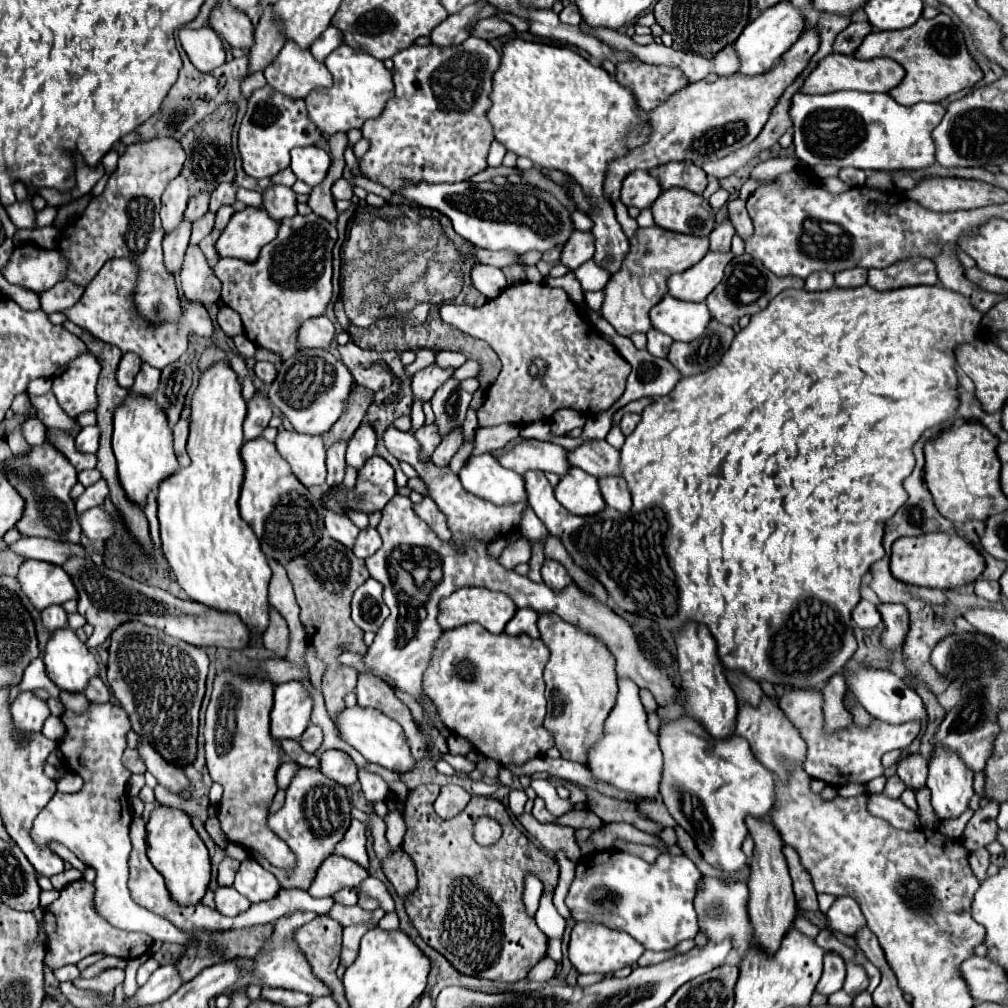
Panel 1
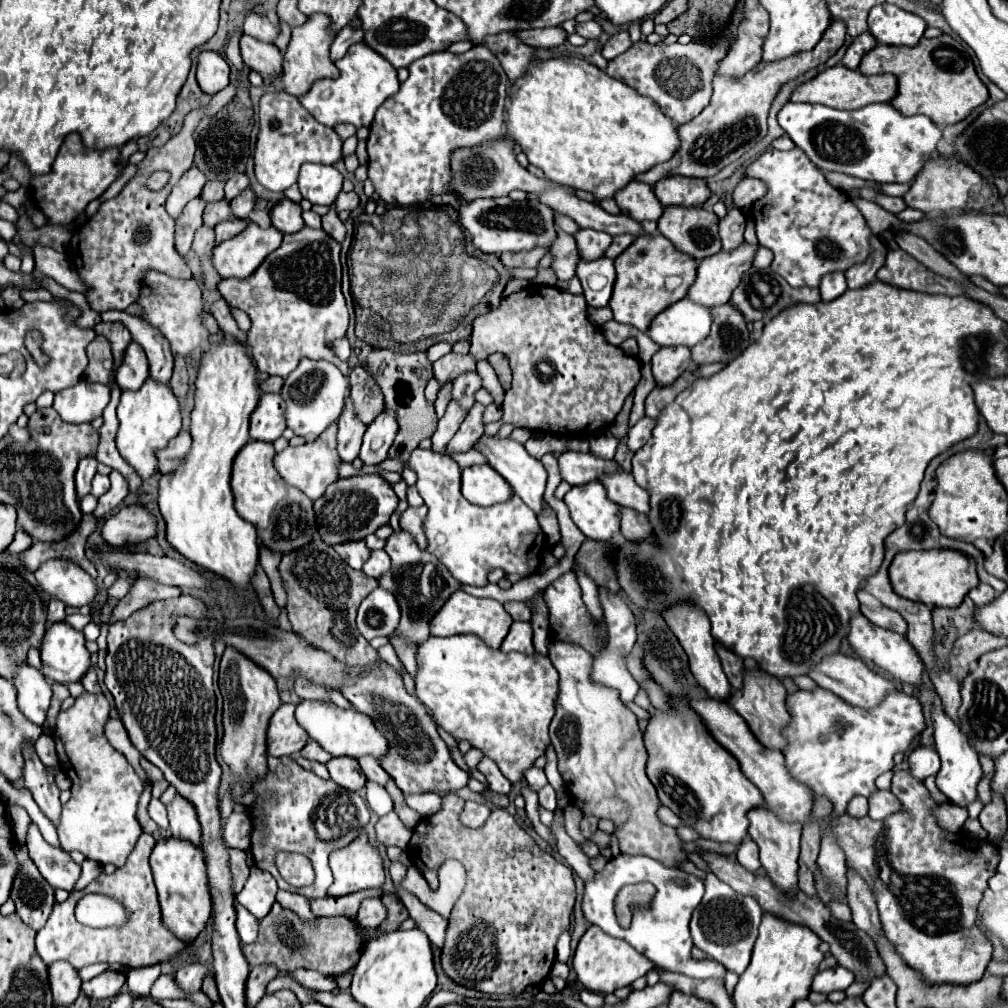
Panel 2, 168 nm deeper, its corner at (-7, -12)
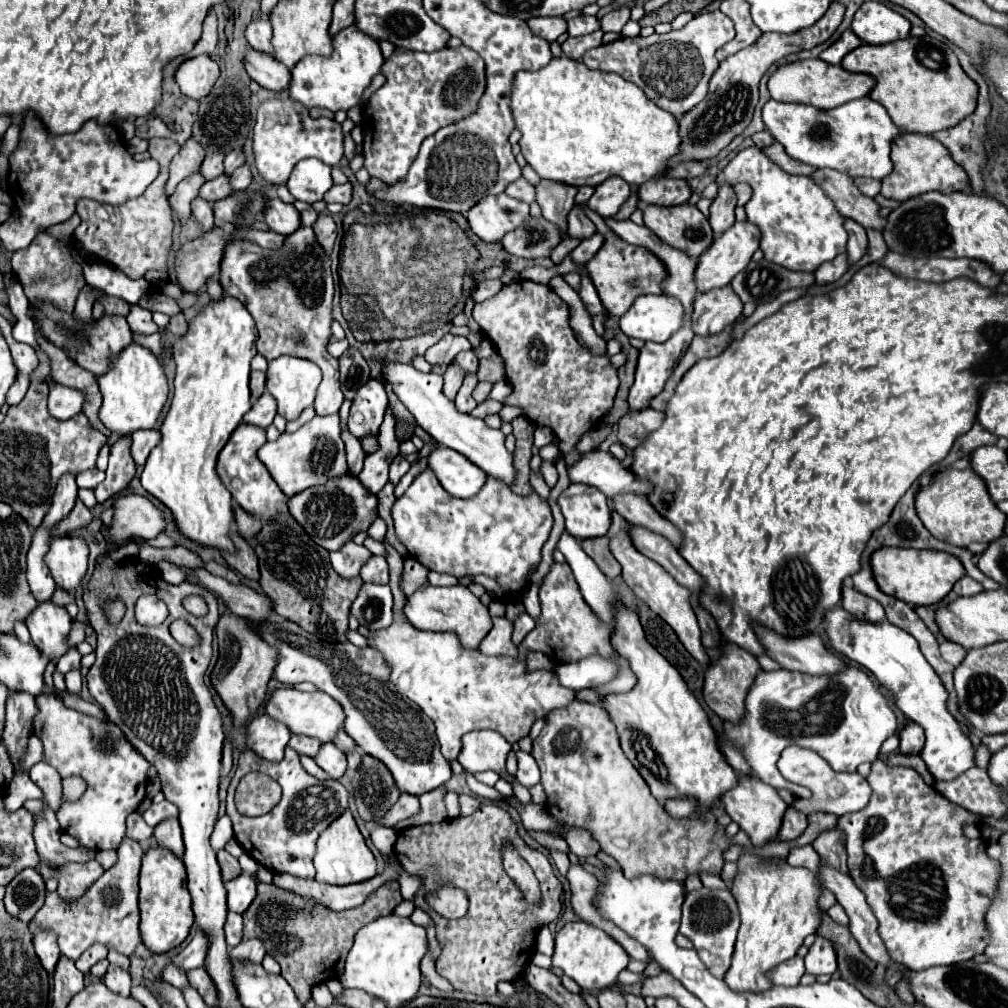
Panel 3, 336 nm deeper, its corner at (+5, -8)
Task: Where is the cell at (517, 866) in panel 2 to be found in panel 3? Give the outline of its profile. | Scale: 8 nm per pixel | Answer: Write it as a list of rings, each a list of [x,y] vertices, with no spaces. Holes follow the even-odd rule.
[[[482,804],[468,818],[458,816],[454,820],[442,820],[436,824],[400,830],[398,840],[394,844],[394,852],[398,862],[410,874],[424,878],[426,882],[432,882],[430,866],[438,864],[442,882],[464,890],[468,896],[468,914],[458,920],[448,920],[436,910],[432,910],[424,900],[424,890],[418,892],[414,898],[414,904],[426,910],[436,924],[436,938],[442,950],[436,960],[436,972],[442,978],[446,978],[456,990],[494,996],[498,982],[512,982],[524,974],[534,954],[538,932],[550,922],[554,922],[560,914],[562,882],[554,874],[554,868],[548,858],[542,852],[528,848],[528,844],[518,836],[518,826],[506,810],[498,808],[496,804]],[[506,844],[514,846],[514,850],[530,864],[530,868],[538,876],[538,904],[530,904],[524,898],[522,890],[514,884],[514,880],[506,876],[502,864],[502,848]]]

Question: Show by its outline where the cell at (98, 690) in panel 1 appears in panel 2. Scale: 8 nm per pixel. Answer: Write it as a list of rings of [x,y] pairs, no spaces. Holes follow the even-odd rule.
[[[88,670],[88,672],[82,676],[80,684],[84,686],[84,690],[88,690],[88,692],[92,692],[92,694],[100,694],[100,692],[102,692],[102,690],[100,690],[100,686],[98,686],[96,672],[94,672],[94,670]]]

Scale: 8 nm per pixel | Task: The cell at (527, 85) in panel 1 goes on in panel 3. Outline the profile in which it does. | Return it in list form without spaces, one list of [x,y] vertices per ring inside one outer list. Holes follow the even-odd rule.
[[[568,56],[552,58],[548,66],[536,72],[516,72],[510,108],[516,128],[522,132],[520,148],[526,162],[540,178],[570,186],[594,188],[612,174],[626,178],[628,184],[644,184],[650,178],[662,176],[668,158],[676,154],[680,146],[676,118],[648,100],[644,92],[636,88],[636,84],[612,72],[606,74],[602,70],[590,70],[582,62],[576,62]]]

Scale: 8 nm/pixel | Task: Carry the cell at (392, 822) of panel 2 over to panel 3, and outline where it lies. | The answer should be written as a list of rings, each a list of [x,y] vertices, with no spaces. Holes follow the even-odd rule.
[[[402,794],[402,796],[398,798],[398,802],[396,802],[382,818],[376,818],[376,824],[378,824],[378,826],[388,826],[388,828],[392,828],[396,822],[400,822],[400,820],[416,814],[416,812],[418,812],[418,806],[420,806],[420,804],[418,804],[418,798],[416,798],[416,796]]]

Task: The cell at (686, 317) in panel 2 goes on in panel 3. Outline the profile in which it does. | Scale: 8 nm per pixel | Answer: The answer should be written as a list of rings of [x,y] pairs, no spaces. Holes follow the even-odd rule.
[[[640,296],[618,324],[626,336],[666,342],[684,324],[684,306],[672,296]]]

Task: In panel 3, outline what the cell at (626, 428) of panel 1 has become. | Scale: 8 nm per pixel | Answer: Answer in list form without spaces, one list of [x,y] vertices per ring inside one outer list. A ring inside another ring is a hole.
[[[644,408],[644,410],[630,410],[628,414],[624,414],[618,422],[618,442],[628,448],[634,450],[640,440],[660,428],[660,424],[664,422],[664,414],[652,408]]]

